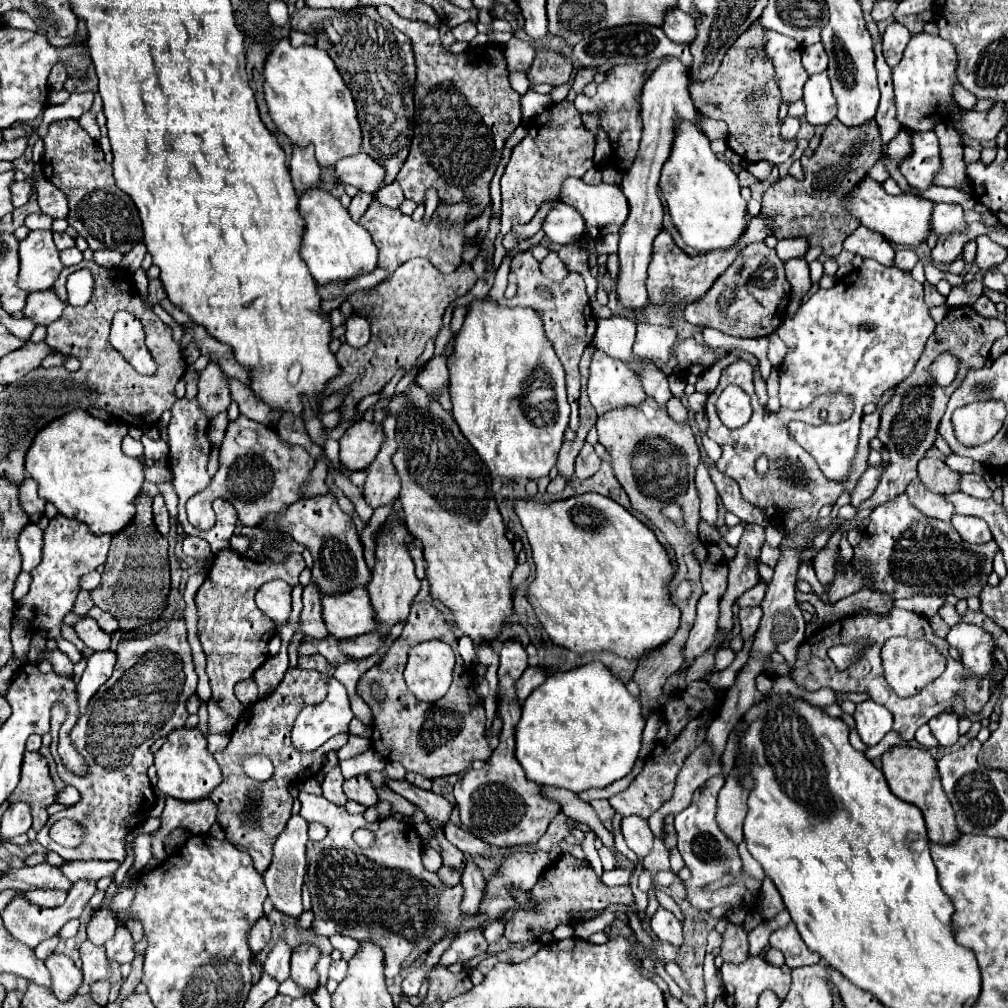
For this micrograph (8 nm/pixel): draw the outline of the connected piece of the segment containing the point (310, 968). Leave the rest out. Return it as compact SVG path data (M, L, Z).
M302 942L294 948L292 952L292 980L304 988L308 994L316 990L318 986L318 974L314 970L314 964L320 956L320 950L314 946L314 944L308 944L308 942Z

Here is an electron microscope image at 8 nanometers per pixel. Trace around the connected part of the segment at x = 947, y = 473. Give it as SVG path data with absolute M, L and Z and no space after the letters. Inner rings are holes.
M922 458L918 464L918 478L930 492L956 492L956 484L960 474L950 470L944 460L936 458Z

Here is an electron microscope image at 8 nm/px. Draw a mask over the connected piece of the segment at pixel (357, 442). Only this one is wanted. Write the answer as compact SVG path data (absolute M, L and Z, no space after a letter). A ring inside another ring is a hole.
M358 422L352 424L342 440L340 440L340 462L350 470L366 470L370 462L376 458L380 444L384 440L384 432L380 424L374 422Z

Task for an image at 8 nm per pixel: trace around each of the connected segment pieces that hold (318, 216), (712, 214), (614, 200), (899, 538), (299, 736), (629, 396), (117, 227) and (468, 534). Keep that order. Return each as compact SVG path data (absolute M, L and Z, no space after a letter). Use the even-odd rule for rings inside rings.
M308 188L298 198L298 210L304 220L300 256L318 284L334 280L348 282L358 272L372 272L376 268L378 250L370 234L348 216L348 210L330 192L324 192L322 188Z
M682 120L674 130L672 152L660 176L660 192L682 240L698 252L730 248L748 226L746 202L740 196L738 176L726 162L716 158L710 150L708 136L688 120Z
M568 178L564 182L564 192L560 192L560 194L562 194L560 196L562 202L574 206L584 216L584 220L586 220L586 238L600 240L610 232L618 232L620 226L628 218L628 202L626 202L626 196L622 194L622 190L618 186L604 184L604 182L598 184L598 186L590 186L590 184L584 184L578 178Z
M902 494L870 514L870 524L866 526L862 542L854 548L852 562L870 568L874 576L872 580L876 584L874 590L888 592L892 598L912 598L916 594L924 596L936 594L942 598L954 594L956 598L970 598L970 596L980 596L982 588L986 586L986 578L992 574L992 558L996 552L998 544L994 540L980 546L968 544L958 536L958 532L952 528L950 522L934 520L920 514L916 508L912 508L906 494Z
M328 676L326 684L326 699L315 707L303 709L295 720L292 744L300 752L316 750L334 734L346 732L350 720L354 718L344 684L340 684L334 676Z
M596 350L590 366L588 396L600 416L620 406L638 406L644 402L646 392L640 374L634 372L628 362L610 358L606 352Z
M58 120L48 126L44 144L44 176L68 196L68 224L78 230L78 234L88 242L90 250L108 248L126 254L138 242L142 242L142 224L138 208L132 204L130 196L116 188L112 166L104 162L104 154L98 142L90 138L88 132L78 126L76 120Z
M412 382L406 392L392 396L384 412L386 416L396 416L398 422L398 450L392 456L396 472L402 480L398 500L402 502L404 524L408 526L410 534L422 542L430 592L454 612L454 624L462 630L462 634L470 636L474 644L482 640L492 642L500 632L504 618L512 614L510 574L516 568L516 556L506 538L506 528L490 488L490 472L472 444L460 432L452 414L444 410L440 402L436 402L420 384Z

